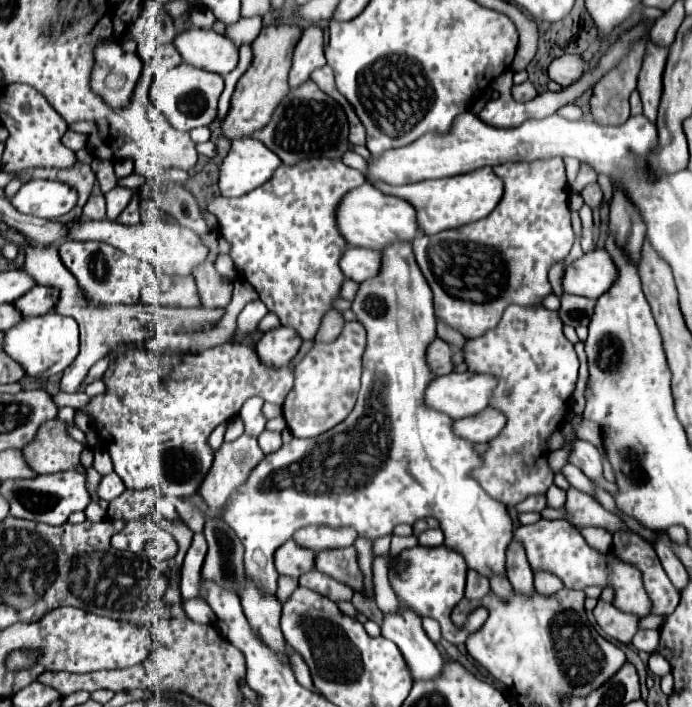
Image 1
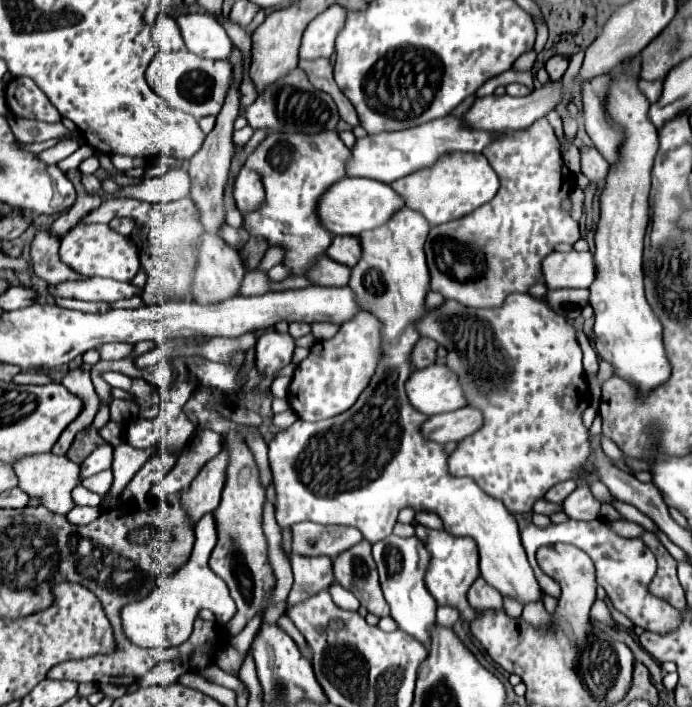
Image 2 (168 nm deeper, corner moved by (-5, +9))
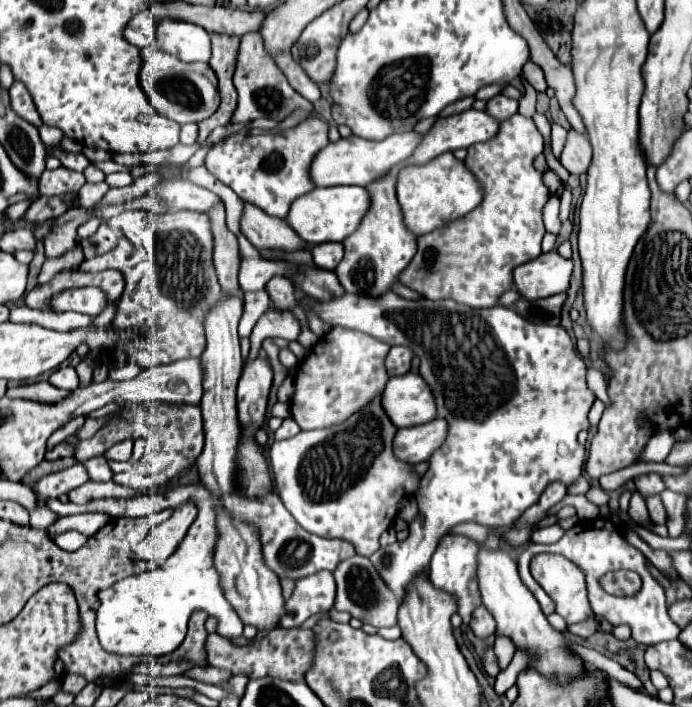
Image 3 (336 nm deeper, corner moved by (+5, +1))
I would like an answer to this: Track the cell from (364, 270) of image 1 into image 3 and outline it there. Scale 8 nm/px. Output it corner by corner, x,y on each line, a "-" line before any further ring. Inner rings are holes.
325,242
325,244
317,244
311,250
313,254
313,262
323,268
323,270
335,270
337,264
343,258
343,244
337,242

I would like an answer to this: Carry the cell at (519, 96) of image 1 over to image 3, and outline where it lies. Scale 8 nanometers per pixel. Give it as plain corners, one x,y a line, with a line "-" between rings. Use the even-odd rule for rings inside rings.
497,94
495,98
491,98
491,100
487,102
485,112
487,112
489,116
497,118
499,122
503,122
503,120
511,118
511,116
517,112
517,100
511,100
511,98
503,96
503,94

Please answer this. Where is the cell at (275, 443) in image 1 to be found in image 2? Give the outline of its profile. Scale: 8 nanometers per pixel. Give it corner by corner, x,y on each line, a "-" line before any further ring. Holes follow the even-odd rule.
287,410
287,412
281,412
281,414
277,414
277,416
273,418
273,424
275,424
277,428
285,430
285,428
289,428
289,426
291,426
295,420
297,420
295,412
293,412
293,410

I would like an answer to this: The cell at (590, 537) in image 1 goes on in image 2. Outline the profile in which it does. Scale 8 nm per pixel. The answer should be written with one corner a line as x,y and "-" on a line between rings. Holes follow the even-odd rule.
617,520
617,522
607,522
607,524
615,534
623,538
639,538
639,532
643,532
639,524
629,522
629,520

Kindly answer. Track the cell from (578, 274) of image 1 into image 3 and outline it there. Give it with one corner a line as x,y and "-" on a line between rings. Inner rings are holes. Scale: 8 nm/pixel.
555,250
525,262
513,270
513,284
519,294
529,300
553,296
569,288
573,262
559,256

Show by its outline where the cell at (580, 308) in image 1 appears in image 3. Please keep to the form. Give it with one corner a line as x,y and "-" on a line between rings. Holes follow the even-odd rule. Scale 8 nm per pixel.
553,294
547,298
539,298
539,300
519,298
517,304
513,304
513,308
519,316
523,316
529,322
535,322
535,324
543,322
543,324
557,326
561,320
561,306
565,298
567,298
565,294

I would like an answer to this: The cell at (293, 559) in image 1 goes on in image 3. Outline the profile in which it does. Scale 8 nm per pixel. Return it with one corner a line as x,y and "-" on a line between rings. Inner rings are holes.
319,572
317,576
307,576
305,580
295,582
295,592
287,600
281,626
295,628
309,616
331,610
335,604
335,590
337,586
331,572

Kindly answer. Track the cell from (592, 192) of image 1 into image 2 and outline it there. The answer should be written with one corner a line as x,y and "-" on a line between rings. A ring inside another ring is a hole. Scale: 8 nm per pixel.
585,148
581,152
581,172
591,180
591,182
603,182
609,174
607,162
603,160
603,156
599,156
599,152
595,148

